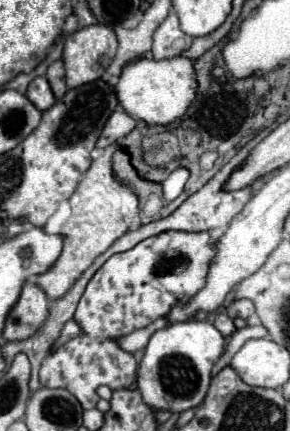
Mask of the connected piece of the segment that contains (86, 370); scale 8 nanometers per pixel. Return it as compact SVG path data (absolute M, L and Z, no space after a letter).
M164 231L160 235L148 237L144 241L140 241L136 247L124 251L124 253L116 253L112 255L96 273L94 277L88 281L78 309L74 313L74 321L80 325L80 335L66 341L56 353L46 355L46 359L42 361L40 367L40 383L44 387L50 389L66 389L70 391L84 409L92 409L98 401L96 395L96 387L98 385L108 385L110 389L118 389L118 387L132 387L136 381L136 359L132 353L124 351L118 345L118 339L148 327L150 323L154 323L158 317L166 315L172 307L176 307L178 303L188 303L204 285L206 285L206 277L208 277L208 269L212 259L216 257L216 243L210 239L210 233L206 231L198 231L198 233L190 233L190 231Z

